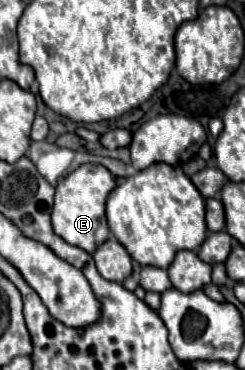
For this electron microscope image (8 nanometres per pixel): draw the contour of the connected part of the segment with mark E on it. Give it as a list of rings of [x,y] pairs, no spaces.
[[[84,164],[76,168],[72,174],[68,174],[66,178],[62,178],[56,186],[56,198],[52,208],[54,232],[60,238],[64,238],[68,244],[82,248],[88,254],[94,254],[94,250],[100,244],[104,244],[110,236],[104,206],[114,186],[116,186],[116,180],[104,166],[92,166],[92,164]]]

